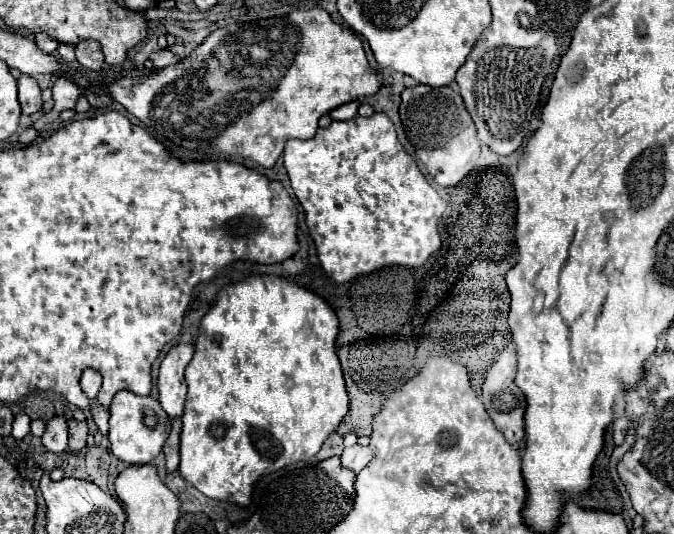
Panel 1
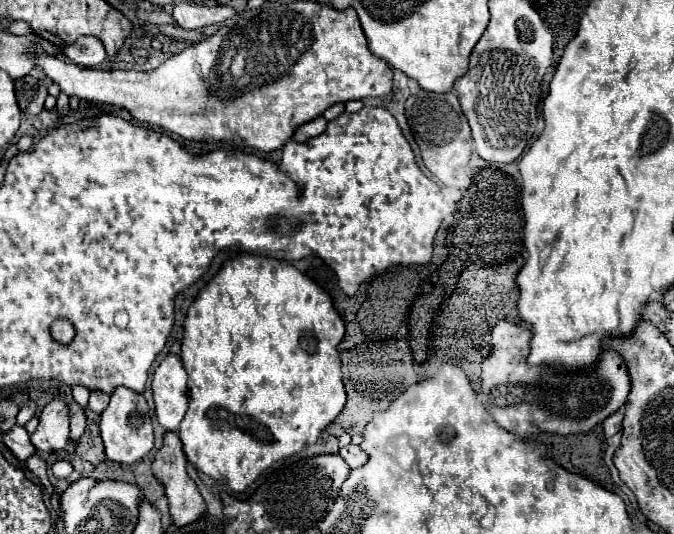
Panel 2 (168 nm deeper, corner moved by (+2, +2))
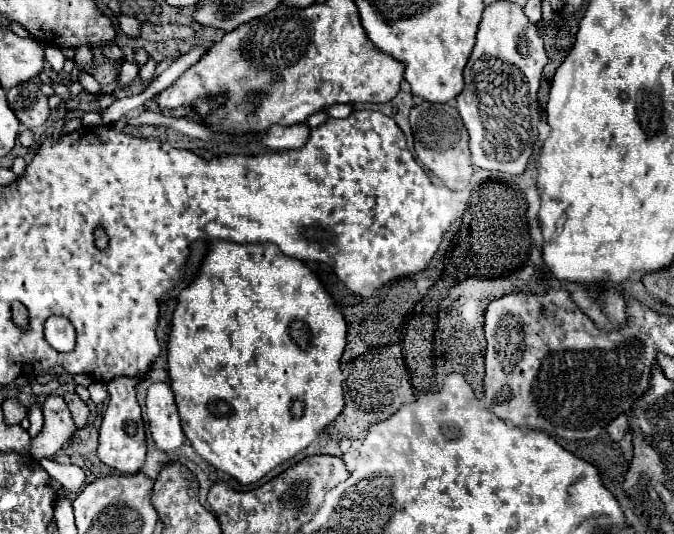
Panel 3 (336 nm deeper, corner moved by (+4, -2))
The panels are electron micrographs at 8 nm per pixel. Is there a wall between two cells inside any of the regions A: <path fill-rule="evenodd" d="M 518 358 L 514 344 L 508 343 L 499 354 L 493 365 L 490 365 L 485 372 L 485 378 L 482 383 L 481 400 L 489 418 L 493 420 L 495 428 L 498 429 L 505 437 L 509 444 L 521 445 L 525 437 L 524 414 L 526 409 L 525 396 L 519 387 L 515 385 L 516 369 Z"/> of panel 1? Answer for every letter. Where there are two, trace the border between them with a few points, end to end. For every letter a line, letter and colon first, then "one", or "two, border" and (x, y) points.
A: one

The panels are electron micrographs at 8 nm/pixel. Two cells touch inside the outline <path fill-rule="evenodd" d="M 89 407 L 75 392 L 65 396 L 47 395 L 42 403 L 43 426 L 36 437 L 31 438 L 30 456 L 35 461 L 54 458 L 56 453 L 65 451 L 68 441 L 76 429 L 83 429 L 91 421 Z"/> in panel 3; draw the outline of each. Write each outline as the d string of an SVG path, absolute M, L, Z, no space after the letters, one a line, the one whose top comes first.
M67 392L64 401L66 401L73 422L75 422L75 428L83 429L92 419L92 416L89 417L89 407L92 409L91 405L84 403L75 392Z
M47 395L41 409L44 419L41 432L30 442L30 456L35 461L51 459L56 453L65 451L76 430L63 396Z

